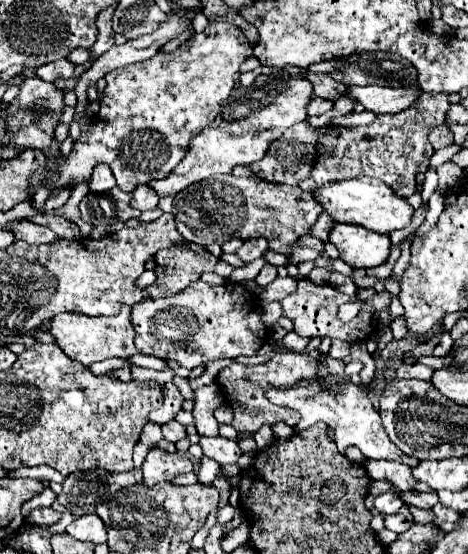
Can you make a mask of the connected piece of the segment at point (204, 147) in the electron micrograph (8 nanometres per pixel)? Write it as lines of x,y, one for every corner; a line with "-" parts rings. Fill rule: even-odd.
277,70
257,76
249,88
241,86
229,94
221,106
221,112
217,114
217,120
213,120
205,132
199,132
193,142
189,142
185,160
181,160
181,164
177,164
177,168
173,168
165,180
153,180
149,186
153,186
161,198
175,196
187,186
213,174
229,174
235,166
251,166
265,156
265,150
277,136
281,136
289,126
307,118
307,104
311,98
311,82
305,78
289,78

